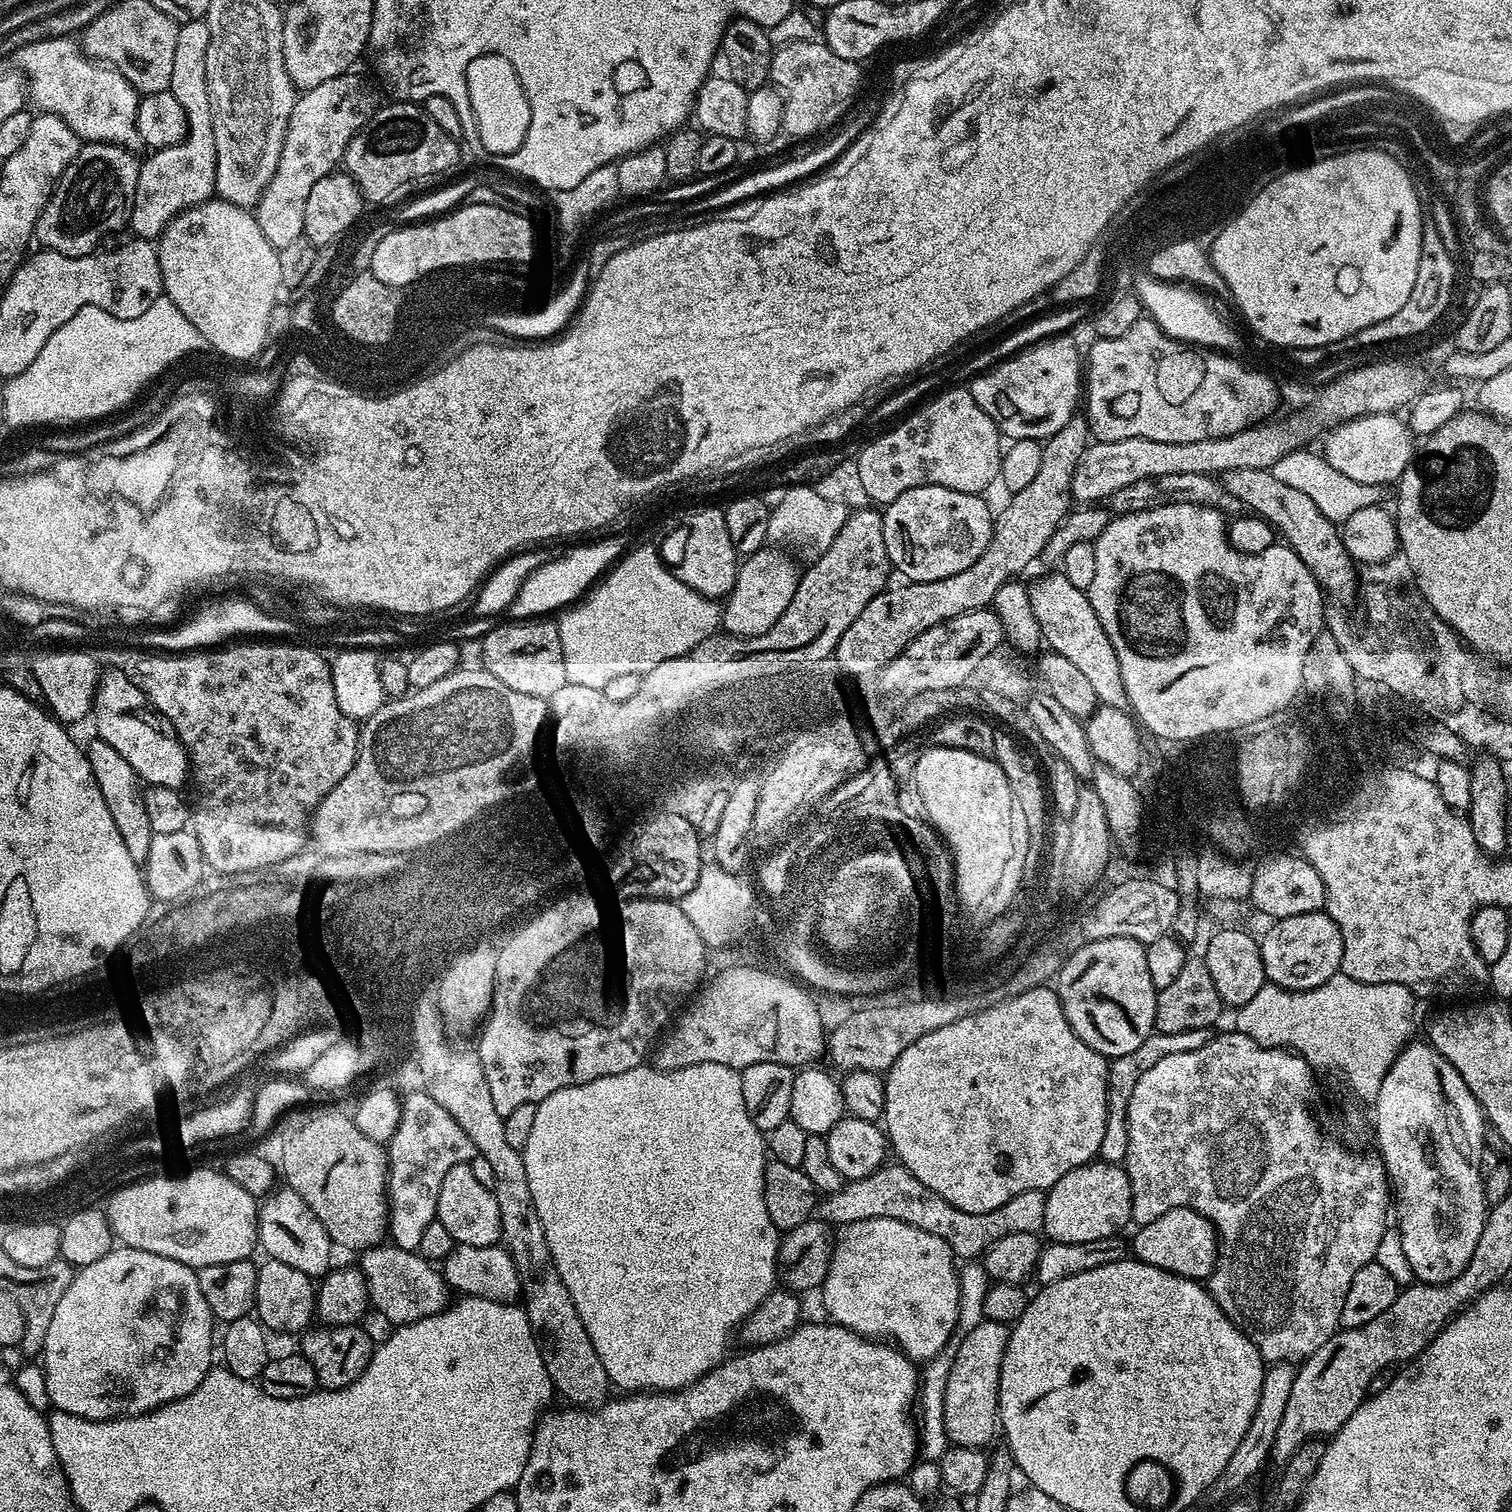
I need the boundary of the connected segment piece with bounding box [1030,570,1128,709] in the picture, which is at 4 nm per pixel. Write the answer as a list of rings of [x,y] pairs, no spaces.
[[[1052,570],[1049,576],[1044,576],[1030,588],[1030,606],[1034,610],[1034,618],[1038,618],[1040,635],[1046,641],[1051,651],[1062,654],[1078,671],[1085,676],[1094,689],[1097,701],[1105,708],[1128,708],[1126,690],[1122,686],[1122,674],[1118,670],[1118,660],[1108,641],[1107,634],[1102,630],[1102,624],[1094,614],[1094,608],[1087,598],[1085,589],[1071,585],[1070,580],[1059,570]]]

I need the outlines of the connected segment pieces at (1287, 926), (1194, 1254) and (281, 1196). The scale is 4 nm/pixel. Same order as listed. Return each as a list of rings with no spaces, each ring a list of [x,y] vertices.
[[[1327,911],[1294,914],[1269,925],[1268,933],[1258,940],[1267,983],[1289,988],[1291,992],[1305,992],[1322,986],[1340,972],[1344,943],[1340,927]]]
[[[1193,1208],[1166,1210],[1166,1214],[1154,1218],[1154,1222],[1139,1225],[1135,1231],[1132,1244],[1130,1240],[1130,1252],[1135,1259],[1187,1280],[1207,1281],[1220,1256],[1220,1237],[1215,1226]]]
[[[287,1186],[277,1187],[263,1197],[258,1208],[258,1244],[261,1249],[264,1247],[265,1257],[286,1262],[286,1266],[294,1266],[294,1270],[302,1270],[302,1274],[313,1278],[327,1276],[334,1264],[334,1245],[322,1222],[318,1222],[318,1214]]]

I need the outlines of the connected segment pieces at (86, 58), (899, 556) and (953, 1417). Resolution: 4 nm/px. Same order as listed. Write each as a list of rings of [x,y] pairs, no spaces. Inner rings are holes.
[[[66,36],[19,48],[14,60],[15,67],[26,77],[31,103],[33,100],[40,112],[52,112],[62,117],[81,141],[117,144],[129,150],[141,147],[136,129],[140,96],[120,69],[92,59],[75,39]]]
[[[920,484],[917,488],[898,494],[898,498],[894,498],[894,502],[883,509],[882,515],[882,538],[886,542],[889,565],[895,571],[897,568],[904,575],[905,581],[914,584],[938,582],[938,578],[950,578],[950,574],[958,574],[966,570],[966,566],[974,566],[990,542],[994,523],[983,495],[950,490],[937,484]]]
[[[982,1319],[959,1347],[958,1356],[946,1381],[945,1432],[955,1446],[983,1449],[998,1432],[1000,1375],[1008,1345],[1009,1325]]]

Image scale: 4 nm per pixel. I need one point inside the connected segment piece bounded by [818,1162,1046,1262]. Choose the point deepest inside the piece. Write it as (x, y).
(893, 1192)

